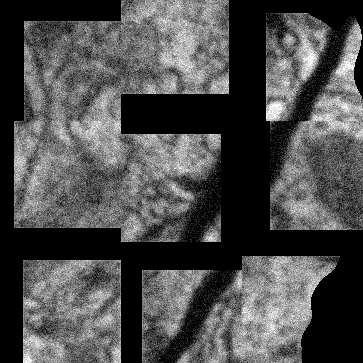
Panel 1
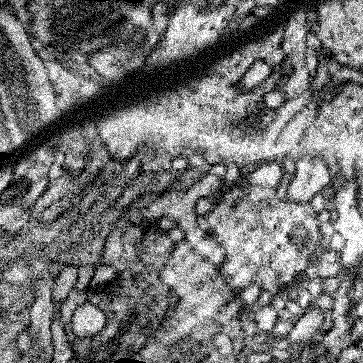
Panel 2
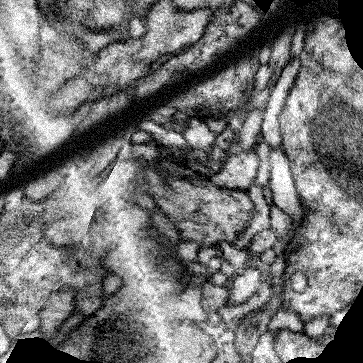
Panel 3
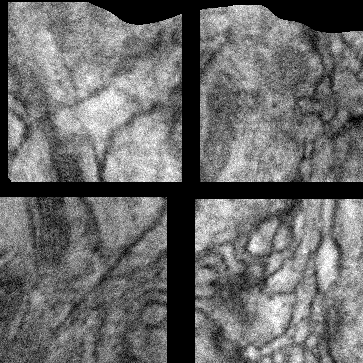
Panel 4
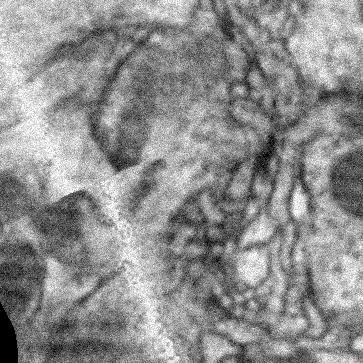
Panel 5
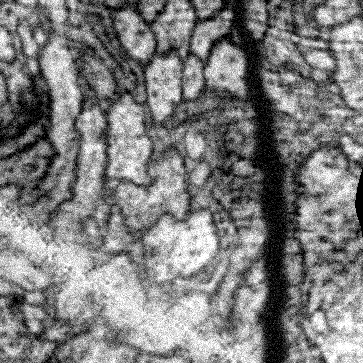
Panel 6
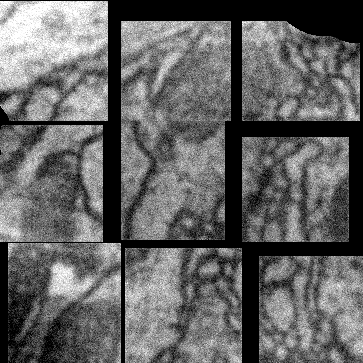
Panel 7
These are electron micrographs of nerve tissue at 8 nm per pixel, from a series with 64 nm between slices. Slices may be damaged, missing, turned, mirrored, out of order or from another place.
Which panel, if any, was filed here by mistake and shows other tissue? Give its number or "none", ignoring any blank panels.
6

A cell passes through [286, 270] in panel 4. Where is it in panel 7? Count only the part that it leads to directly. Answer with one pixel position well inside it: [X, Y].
[280, 271]

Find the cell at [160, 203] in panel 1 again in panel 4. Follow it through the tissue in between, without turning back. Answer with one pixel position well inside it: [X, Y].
[206, 277]

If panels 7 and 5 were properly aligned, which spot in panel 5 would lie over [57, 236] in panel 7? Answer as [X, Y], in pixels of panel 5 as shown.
[74, 245]

